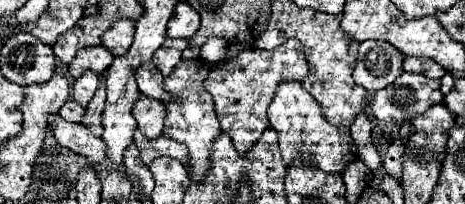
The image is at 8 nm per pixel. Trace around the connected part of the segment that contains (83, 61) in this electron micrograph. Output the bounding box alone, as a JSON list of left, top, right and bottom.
[69,47,113,79]

